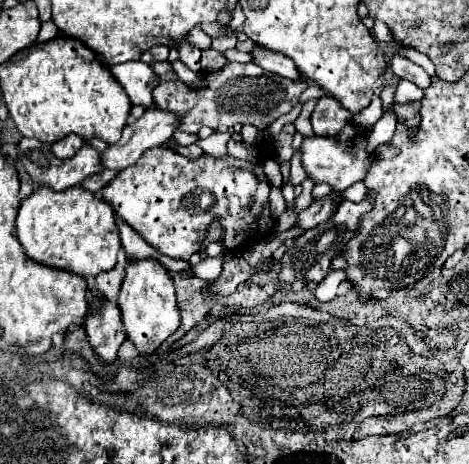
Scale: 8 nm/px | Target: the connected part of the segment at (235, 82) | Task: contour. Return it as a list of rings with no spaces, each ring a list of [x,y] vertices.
[[[167,61],[153,63],[151,67],[161,77],[161,83],[153,91],[155,107],[181,115],[179,129],[185,133],[197,133],[203,125],[211,129],[231,129],[235,123],[251,123],[263,131],[275,119],[289,113],[299,103],[299,95],[307,89],[305,81],[291,81],[273,75],[255,63],[229,63],[221,71],[205,75],[205,87],[201,89],[183,83]]]

